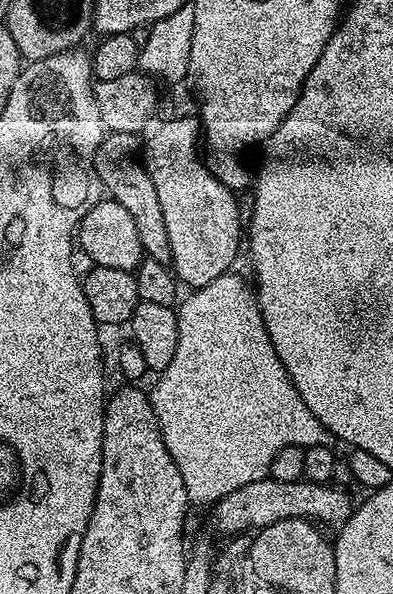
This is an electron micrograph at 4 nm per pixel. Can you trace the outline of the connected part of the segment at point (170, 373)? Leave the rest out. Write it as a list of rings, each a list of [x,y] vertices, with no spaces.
[[[233,275],[220,276],[215,282],[207,282],[207,286],[192,289],[190,296],[180,301],[176,309],[179,346],[175,346],[175,358],[171,358],[171,366],[156,377],[157,385],[148,393],[167,454],[171,454],[175,466],[179,466],[179,474],[183,474],[187,486],[187,498],[194,505],[212,506],[231,494],[231,490],[239,490],[239,486],[247,486],[247,482],[266,479],[275,454],[279,454],[283,446],[333,448],[338,443],[337,436],[307,410],[307,402],[303,402],[283,362],[279,362],[250,281],[248,284],[243,277]]]

